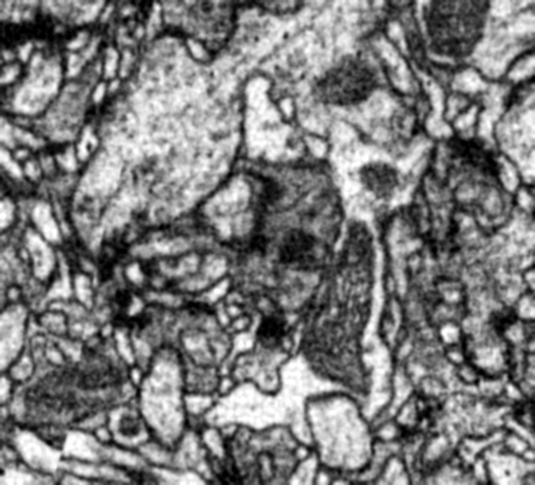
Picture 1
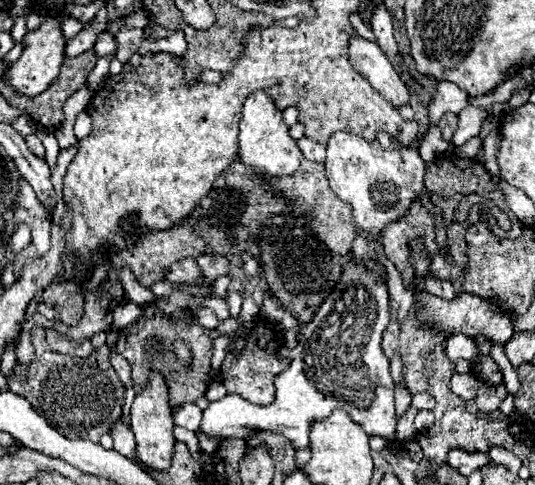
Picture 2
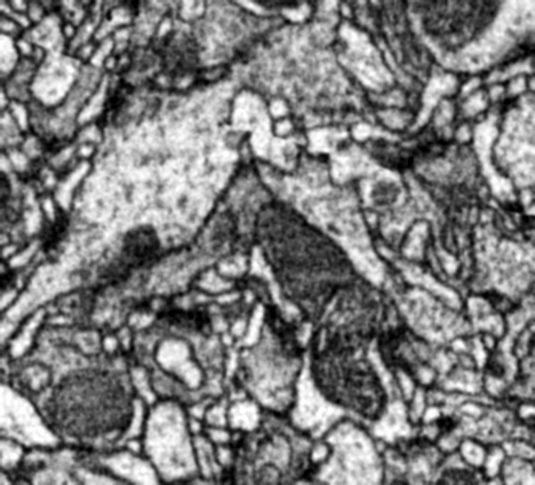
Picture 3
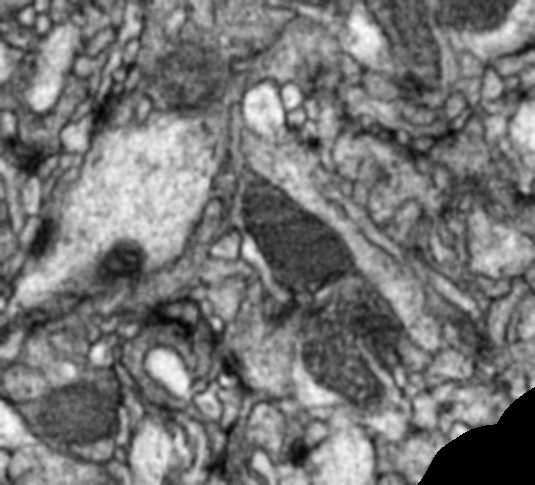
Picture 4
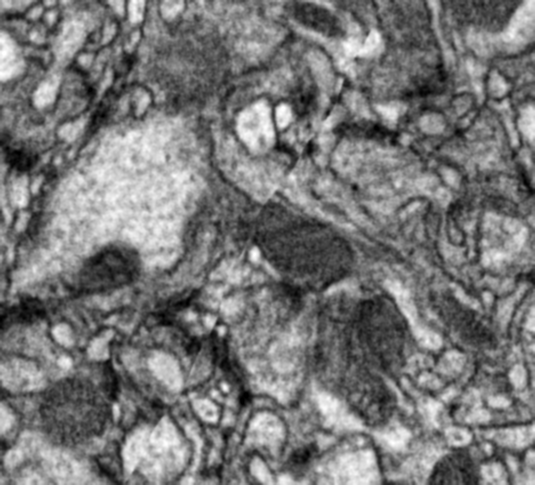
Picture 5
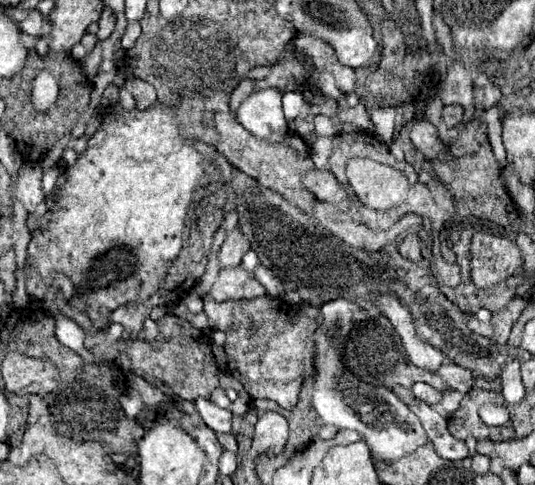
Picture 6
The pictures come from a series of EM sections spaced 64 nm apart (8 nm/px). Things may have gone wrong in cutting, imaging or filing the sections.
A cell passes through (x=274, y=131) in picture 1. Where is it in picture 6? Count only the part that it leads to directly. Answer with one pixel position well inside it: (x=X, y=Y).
(x=261, y=115)

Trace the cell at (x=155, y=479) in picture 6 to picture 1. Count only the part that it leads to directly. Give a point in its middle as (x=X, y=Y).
(x=162, y=392)

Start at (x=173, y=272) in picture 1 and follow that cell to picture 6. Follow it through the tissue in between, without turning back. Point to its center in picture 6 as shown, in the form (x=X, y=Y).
(x=236, y=284)

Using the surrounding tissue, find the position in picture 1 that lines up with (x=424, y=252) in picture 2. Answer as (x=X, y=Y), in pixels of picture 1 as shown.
(x=416, y=236)

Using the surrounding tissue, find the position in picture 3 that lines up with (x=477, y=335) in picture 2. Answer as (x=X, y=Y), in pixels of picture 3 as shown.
(x=476, y=335)

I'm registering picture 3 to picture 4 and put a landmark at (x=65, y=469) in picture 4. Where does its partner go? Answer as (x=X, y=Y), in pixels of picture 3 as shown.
(x=76, y=461)

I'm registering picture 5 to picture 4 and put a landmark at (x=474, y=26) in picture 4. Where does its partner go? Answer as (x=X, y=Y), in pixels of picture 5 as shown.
(x=477, y=28)

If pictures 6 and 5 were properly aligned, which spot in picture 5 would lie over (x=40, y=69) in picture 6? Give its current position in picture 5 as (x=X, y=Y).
(x=42, y=79)

